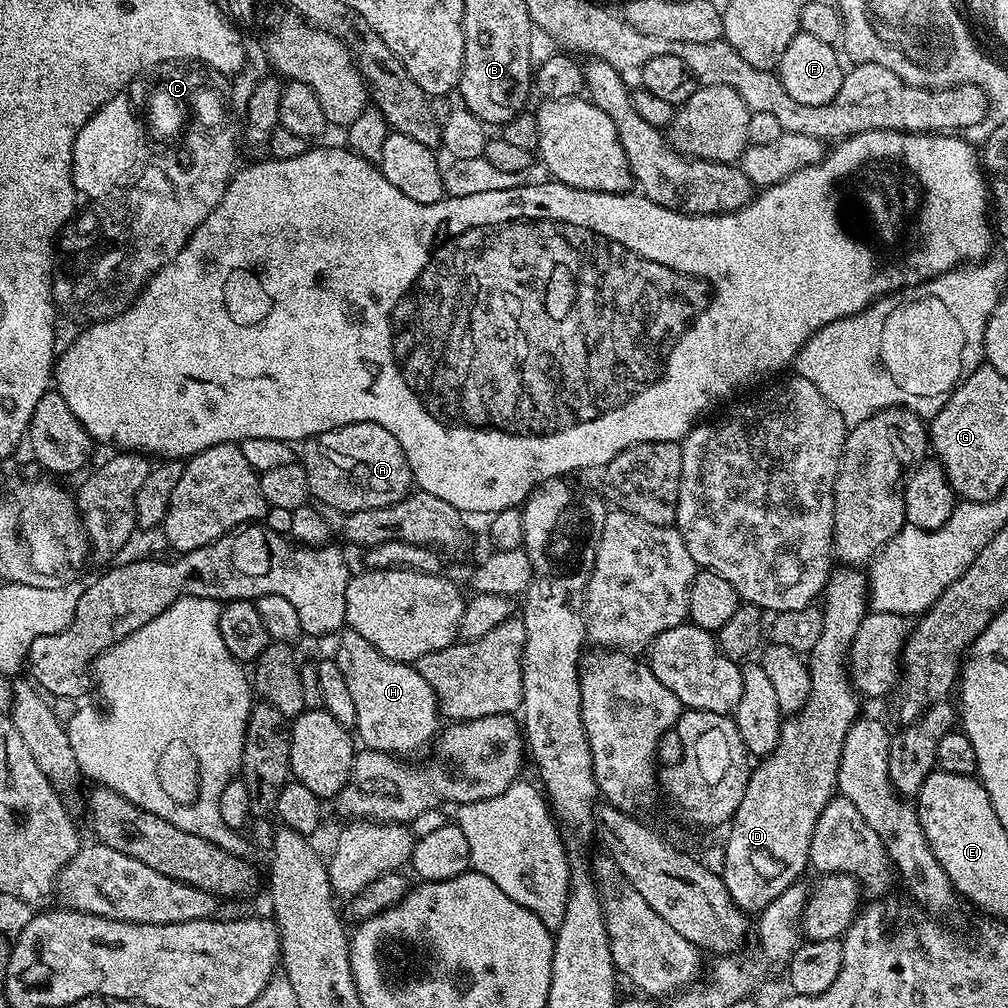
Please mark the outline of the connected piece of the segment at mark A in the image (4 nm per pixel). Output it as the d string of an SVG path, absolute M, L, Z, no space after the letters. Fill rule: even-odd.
M358 422L335 428L329 432L320 432L303 441L298 448L299 463L306 470L308 491L316 496L328 508L337 508L340 514L370 510L378 506L390 506L394 502L404 500L413 491L414 481L402 446L398 446L398 438L390 434L390 430L374 422Z

